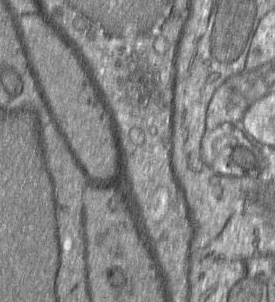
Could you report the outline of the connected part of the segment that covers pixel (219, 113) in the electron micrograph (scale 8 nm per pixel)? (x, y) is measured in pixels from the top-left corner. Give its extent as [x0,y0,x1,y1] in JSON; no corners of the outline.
[206,76,249,132]

